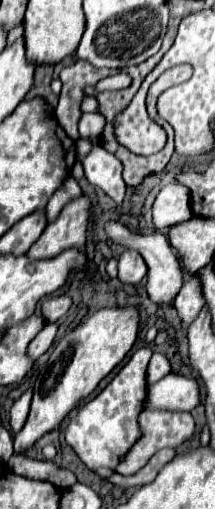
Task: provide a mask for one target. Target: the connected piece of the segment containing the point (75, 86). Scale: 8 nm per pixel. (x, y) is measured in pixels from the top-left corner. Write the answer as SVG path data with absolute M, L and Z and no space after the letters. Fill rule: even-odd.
M76 61L74 65L62 69L60 81L62 81L62 91L60 91L60 101L56 107L56 115L62 115L62 127L64 131L76 141L78 139L78 119L80 119L80 101L82 101L82 89L88 85L98 83L98 69L88 67L86 63ZM88 73L88 75L86 75Z

